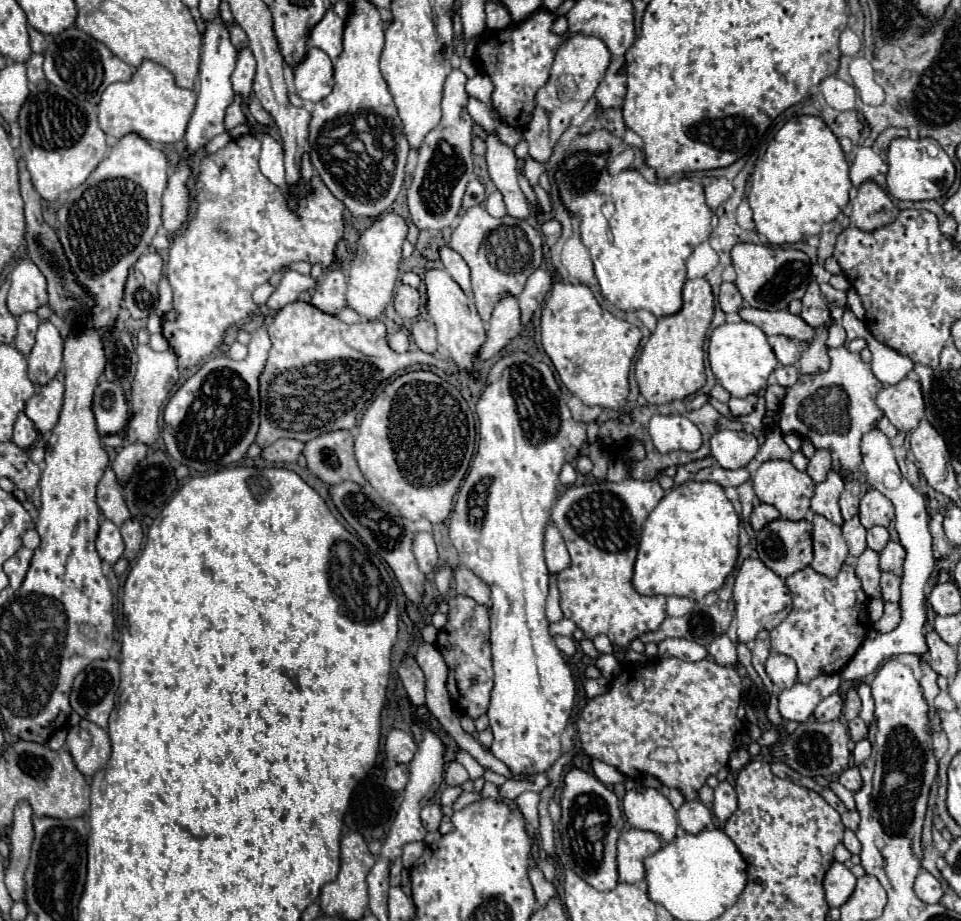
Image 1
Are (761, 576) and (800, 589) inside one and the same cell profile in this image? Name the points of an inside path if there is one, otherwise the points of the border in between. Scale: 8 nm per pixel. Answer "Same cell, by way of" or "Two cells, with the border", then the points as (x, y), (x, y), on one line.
Two cells, with the border (769, 631), (781, 624), (792, 610), (791, 592), (789, 592), (784, 579)

